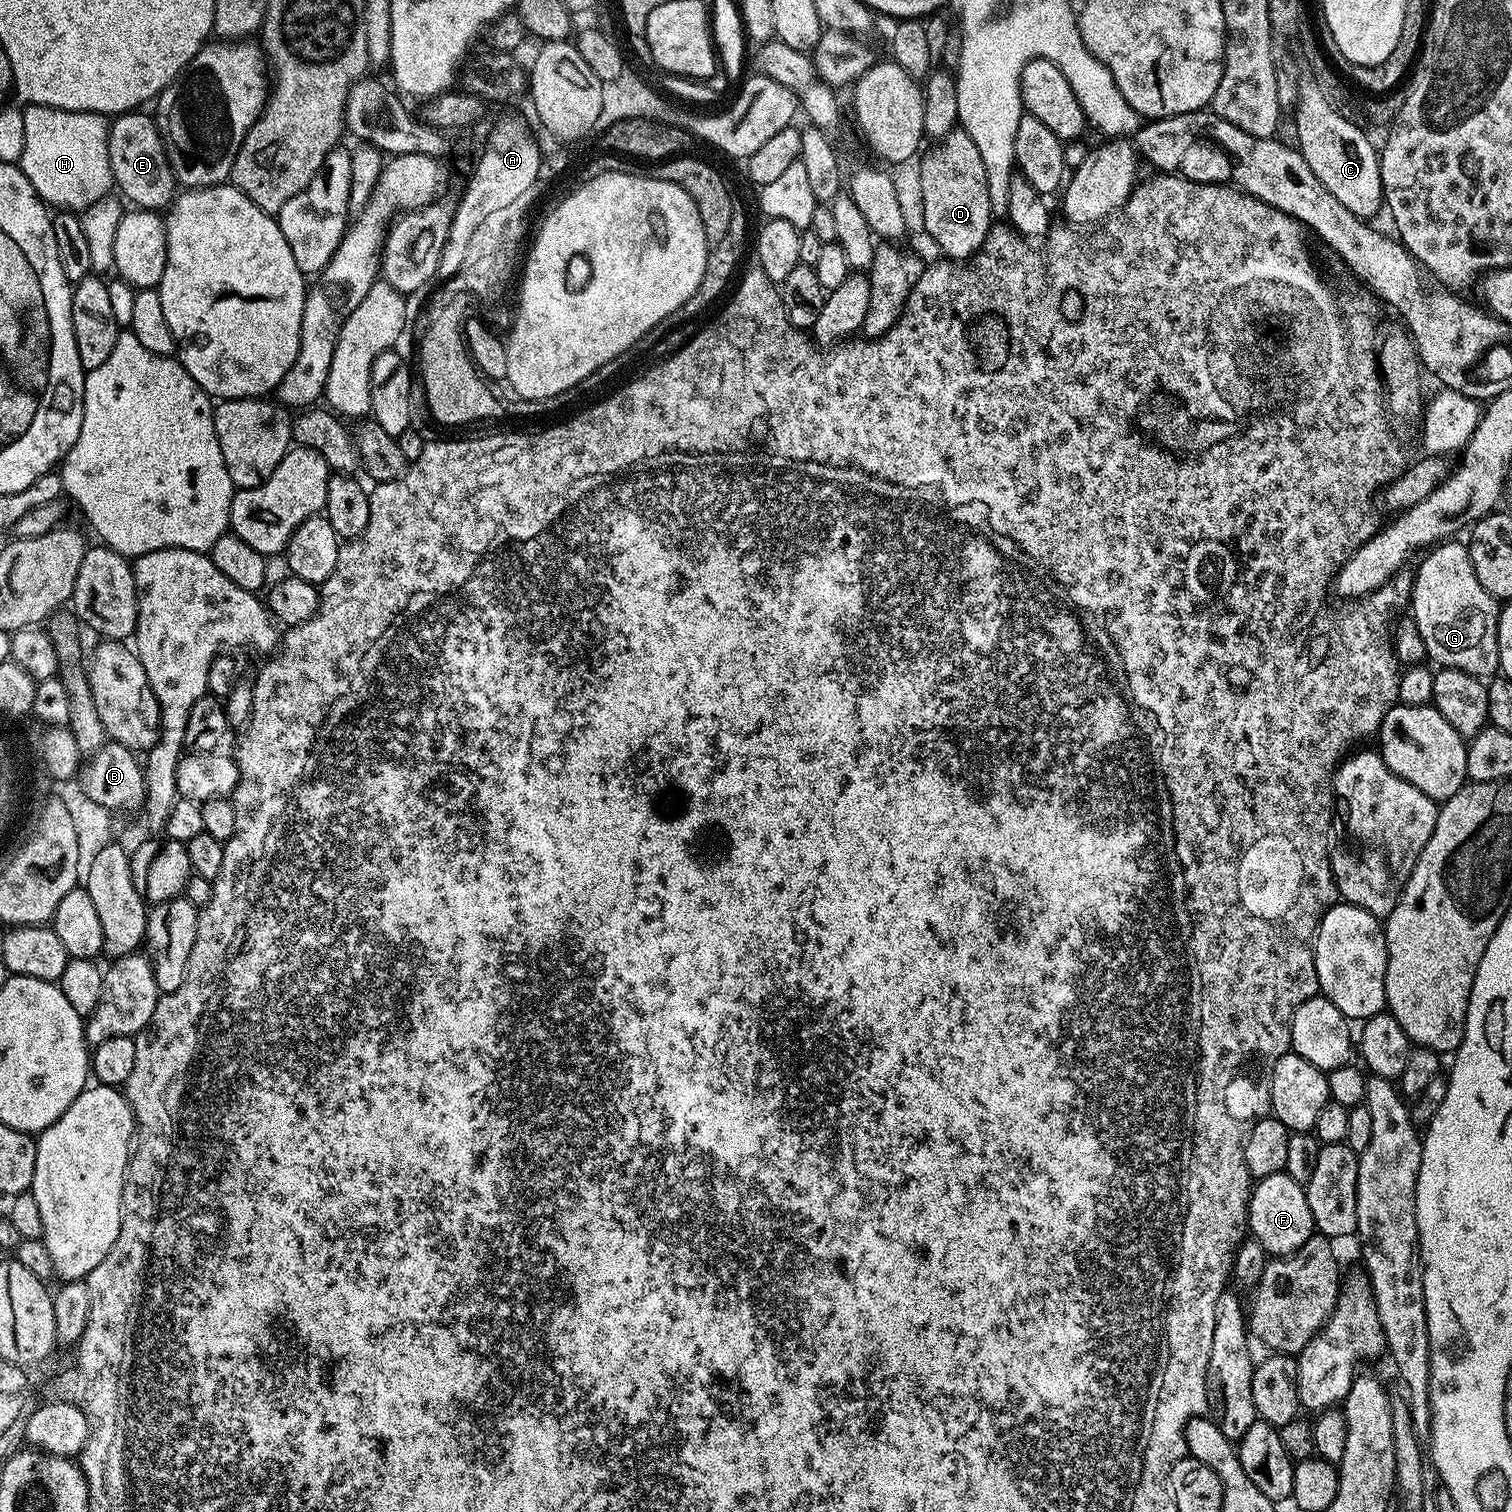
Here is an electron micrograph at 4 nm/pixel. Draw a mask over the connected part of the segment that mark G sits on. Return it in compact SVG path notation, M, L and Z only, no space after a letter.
M1452 542L1437 543L1419 561L1415 569L1415 580L1412 583L1410 601L1412 614L1410 616L1415 621L1418 634L1421 635L1422 642L1425 644L1429 661L1437 660L1437 665L1457 668L1459 672L1465 672L1471 676L1492 678L1500 672L1500 647L1496 637L1498 604L1484 589L1482 582L1478 582L1472 559L1468 556L1468 548L1465 545L1450 543Z

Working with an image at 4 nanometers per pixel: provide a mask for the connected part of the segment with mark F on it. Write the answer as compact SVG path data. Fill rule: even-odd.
M1286 1171L1263 1177L1248 1197L1248 1228L1269 1257L1283 1258L1297 1252L1314 1234L1305 1185L1292 1180Z

